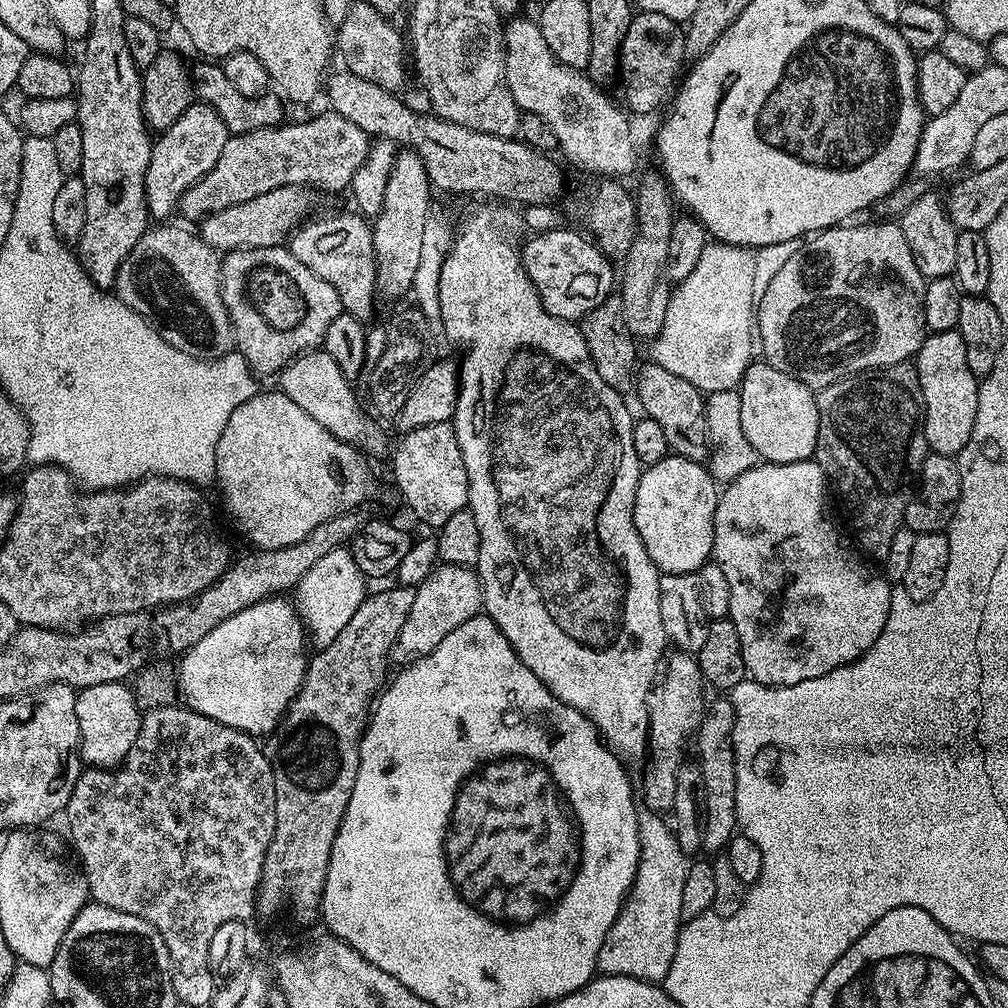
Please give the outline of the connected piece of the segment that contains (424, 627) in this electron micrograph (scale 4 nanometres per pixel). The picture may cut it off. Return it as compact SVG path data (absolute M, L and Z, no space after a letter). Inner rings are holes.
M441 563L426 579L415 585L414 606L410 606L410 614L406 614L406 622L402 622L402 630L396 639L396 645L392 648L391 659L397 660L397 665L404 666L409 662L424 656L427 652L432 652L450 630L458 630L462 622L470 618L481 615L484 595L480 589L480 578L471 567L463 568L457 564Z

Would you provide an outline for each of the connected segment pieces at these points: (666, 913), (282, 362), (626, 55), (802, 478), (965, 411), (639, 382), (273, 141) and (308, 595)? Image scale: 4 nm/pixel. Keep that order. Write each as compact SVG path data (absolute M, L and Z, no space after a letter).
M652 815L656 816L640 816L640 865L628 898L598 950L596 962L624 964L624 976L662 982L672 965L682 927L682 886L690 858L679 848L669 821L660 817L663 815Z
M284 246L239 248L223 253L220 261L220 293L232 323L234 344L240 355L246 358L249 368L257 377L275 377L300 352L296 349L296 340L284 338L284 332L272 332L268 322L262 322L262 316L258 316L258 264L274 264L282 270L290 270L290 266L298 266L298 258L294 258L292 251Z
M637 11L620 47L618 81L620 92L624 95L623 107L629 113L652 112L664 99L667 101L674 83L681 75L680 62L684 62L685 58L684 33L677 21L666 18L666 14Z
M815 459L786 462L785 464L757 462L736 480L729 483L719 493L716 502L712 551L714 563L722 566L722 574L726 574L726 582L730 586L728 616L738 630L738 642L742 642L742 658L747 675L753 680L767 684L769 688L794 686L798 682L806 682L810 678L830 674L830 670L840 668L843 664L854 663L866 650L870 650L870 646L874 646L874 642L878 638L878 634L882 634L882 626L886 626L886 618L890 614L893 585L879 571L876 573L868 565L871 563L851 543L849 543L850 545L844 544L835 522L828 517L827 506L824 505L828 500L828 492L830 493L830 481L825 476L822 466L817 464Z
M959 331L933 332L925 335L922 346L914 357L918 382L924 399L924 437L931 451L959 457L970 442L974 430L974 418L978 414L978 377L966 363L966 342Z
M651 362L641 363L634 376L634 396L640 399L643 415L654 418L658 426L666 433L666 442L669 449L677 456L685 456L691 460L703 461L708 455L708 434L704 420L705 397L701 389L690 386L686 378L678 378L678 374L670 374L670 370Z
M324 110L321 116L301 124L285 122L274 128L229 135L218 162L214 162L211 170L182 194L179 215L199 222L218 210L238 206L238 202L250 202L250 198L258 198L282 186L325 188L328 192L347 189L354 178L354 170L358 170L368 156L369 143L368 133L331 110Z
M347 547L332 548L330 554L318 558L318 562L314 562L310 570L306 570L305 576L294 589L294 603L300 619L304 622L307 635L317 649L330 646L330 642L334 642L334 638L342 634L346 622L354 618L354 610L362 606L366 595L364 583L366 577L350 559Z

